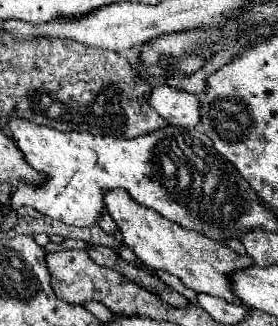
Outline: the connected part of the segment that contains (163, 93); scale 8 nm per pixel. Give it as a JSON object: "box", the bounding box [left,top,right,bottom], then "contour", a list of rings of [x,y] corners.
{"box":[150,84,200,128],"contour":[[[162,84],[152,90],[150,102],[152,108],[156,108],[156,112],[172,126],[192,128],[200,122],[200,98],[190,92]]]}

